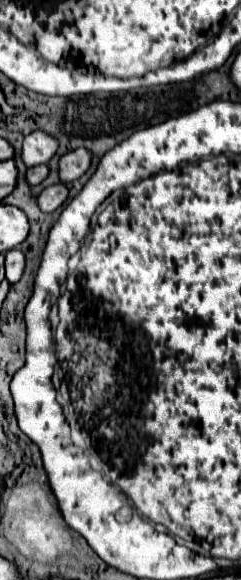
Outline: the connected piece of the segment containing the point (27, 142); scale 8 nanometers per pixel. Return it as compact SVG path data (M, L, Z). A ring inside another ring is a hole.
M32 132L24 138L22 144L22 162L30 168L30 166L38 166L38 164L46 164L54 152L58 148L58 142L44 134L44 132Z

